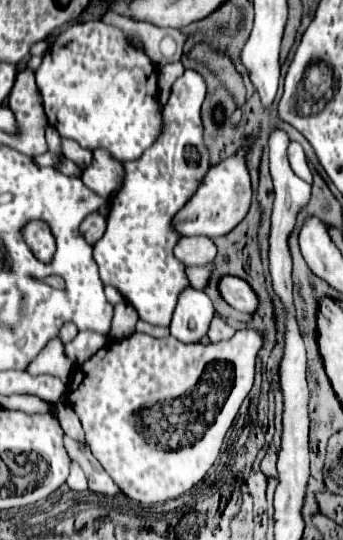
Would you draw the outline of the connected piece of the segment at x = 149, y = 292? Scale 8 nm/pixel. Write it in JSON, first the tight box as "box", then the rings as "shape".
{"box":[94,70,210,326],"shape":[[[186,70],[172,84],[170,98],[164,106],[164,134],[138,160],[124,162],[126,176],[122,188],[112,198],[108,228],[104,236],[94,244],[94,260],[98,264],[102,282],[118,288],[122,296],[138,310],[142,320],[158,326],[168,326],[178,294],[190,284],[184,274],[184,264],[176,260],[172,254],[172,248],[176,246],[180,236],[172,230],[170,222],[174,214],[190,200],[190,196],[196,192],[198,184],[210,170],[208,150],[202,140],[202,120],[200,120],[200,106],[204,102],[204,94],[206,94],[206,82],[196,70]]]}

